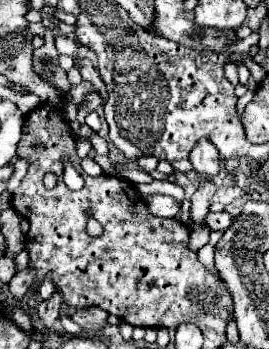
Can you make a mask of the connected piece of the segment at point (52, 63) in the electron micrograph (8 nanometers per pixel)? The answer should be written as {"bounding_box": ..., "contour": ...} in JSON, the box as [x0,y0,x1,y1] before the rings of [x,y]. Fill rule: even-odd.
{"bounding_box":[32,29,70,93],"contour":[[[46,29],[44,45],[38,47],[38,49],[34,49],[32,69],[34,69],[34,73],[36,73],[40,79],[44,79],[44,81],[52,83],[56,89],[68,93],[70,81],[68,81],[68,77],[66,77],[66,71],[60,67],[58,57],[60,57],[60,53],[58,53],[56,47],[54,47],[54,35]]]}

